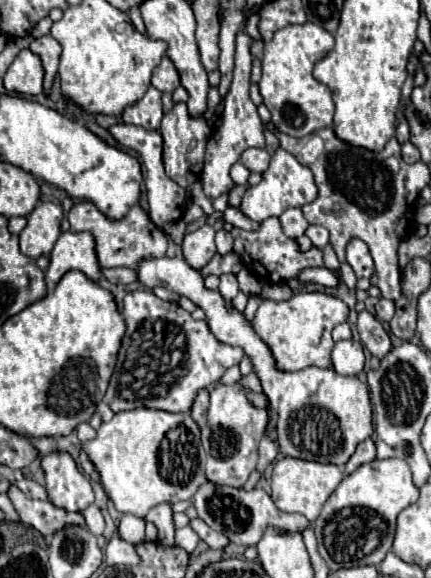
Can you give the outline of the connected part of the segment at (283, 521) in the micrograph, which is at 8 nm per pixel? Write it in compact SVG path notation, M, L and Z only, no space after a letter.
M206 481L194 495L194 507L198 511L198 517L208 527L224 533L232 543L246 545L246 547L256 545L262 539L266 527L274 527L274 529L288 531L288 533L294 533L294 531L302 533L304 529L312 527L312 523L304 515L290 515L290 513L282 513L280 509L276 509L274 501L264 489L242 491L242 489L232 489L232 487L218 487Z

